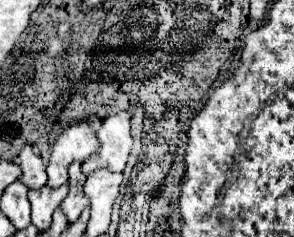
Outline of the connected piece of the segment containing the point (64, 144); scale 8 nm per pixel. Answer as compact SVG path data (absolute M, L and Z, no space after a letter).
M82 120L82 122L70 124L56 138L52 146L52 156L48 162L48 186L58 188L64 182L68 182L68 166L74 160L84 162L96 150L98 150L98 140L90 122Z

